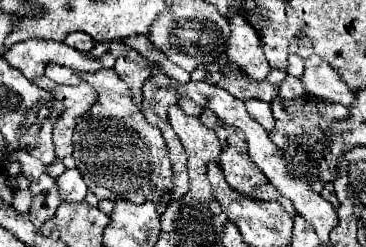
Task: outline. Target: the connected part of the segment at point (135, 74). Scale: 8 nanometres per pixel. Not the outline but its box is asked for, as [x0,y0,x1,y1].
[114,56,150,104]

